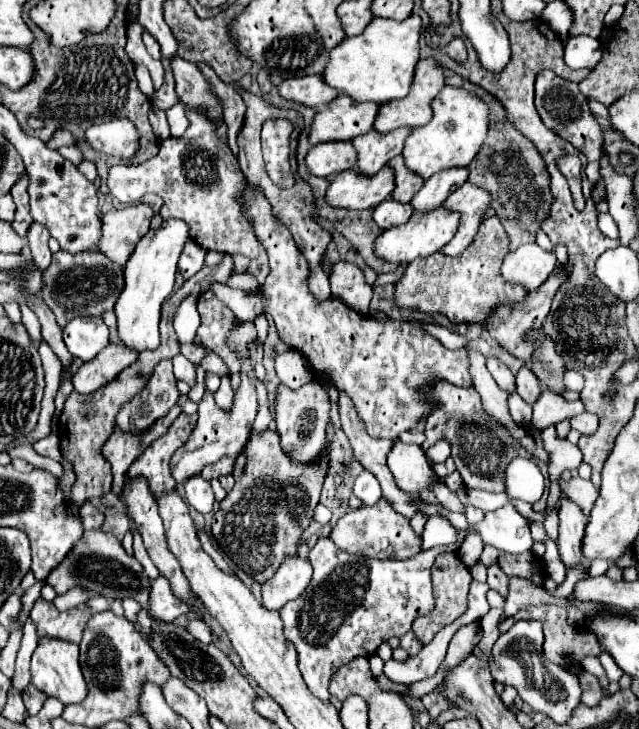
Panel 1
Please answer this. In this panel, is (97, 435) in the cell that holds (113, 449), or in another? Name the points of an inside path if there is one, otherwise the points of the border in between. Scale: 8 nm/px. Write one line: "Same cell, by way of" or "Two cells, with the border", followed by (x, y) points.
Two cells, with the border (111, 491), (113, 474), (110, 463), (102, 456), (102, 446), (114, 433), (115, 427), (117, 427)

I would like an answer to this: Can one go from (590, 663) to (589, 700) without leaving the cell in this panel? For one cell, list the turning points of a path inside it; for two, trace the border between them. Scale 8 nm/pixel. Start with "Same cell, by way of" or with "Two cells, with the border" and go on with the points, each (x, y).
Two cells, with the border (585, 671), (589, 672), (591, 675), (594, 675), (596, 678), (598, 678), (600, 686), (603, 690), (603, 697)

